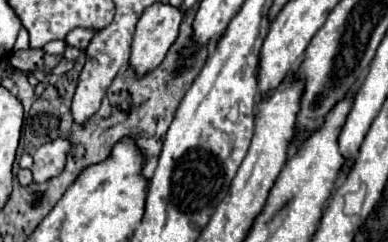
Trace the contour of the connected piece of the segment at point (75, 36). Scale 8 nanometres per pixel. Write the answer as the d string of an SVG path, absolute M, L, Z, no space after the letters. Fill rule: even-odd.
M85 28L71 30L71 32L65 36L65 44L67 44L67 46L77 46L79 50L85 50L85 46L89 44L89 40L91 40L93 34L95 34L93 30L85 30Z

